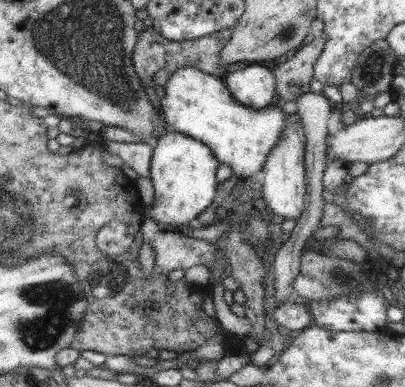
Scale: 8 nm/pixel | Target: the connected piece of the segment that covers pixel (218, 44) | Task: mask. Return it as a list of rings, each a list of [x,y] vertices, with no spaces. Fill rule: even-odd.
[[[151,27],[138,33],[131,62],[135,74],[139,76],[138,80],[143,83],[142,90],[144,90],[145,84],[152,79],[154,74],[162,68],[164,68],[169,75],[178,68],[188,66],[189,68],[196,68],[200,70],[200,72],[208,75],[219,76],[223,66],[219,62],[218,54],[224,47],[224,44],[226,44],[226,41],[230,39],[231,34],[231,29],[222,29],[197,39],[174,42],[172,40],[166,40],[166,38],[160,36],[160,34]]]

